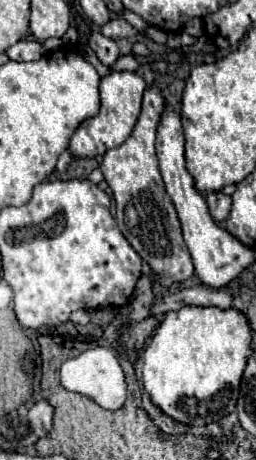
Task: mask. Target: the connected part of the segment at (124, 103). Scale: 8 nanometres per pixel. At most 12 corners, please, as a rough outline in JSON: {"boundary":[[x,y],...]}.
{"boundary":[[136,72],[100,82],[100,112],[70,138],[76,158],[102,156],[132,132],[146,82]]}

